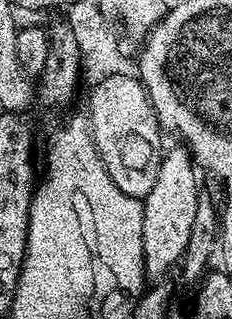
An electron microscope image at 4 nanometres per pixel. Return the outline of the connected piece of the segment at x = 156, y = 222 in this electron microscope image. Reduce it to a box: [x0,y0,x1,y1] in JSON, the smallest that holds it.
[142,147,201,282]

